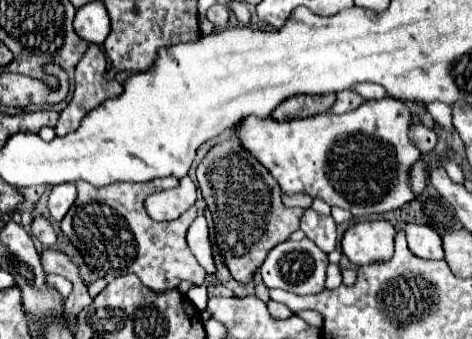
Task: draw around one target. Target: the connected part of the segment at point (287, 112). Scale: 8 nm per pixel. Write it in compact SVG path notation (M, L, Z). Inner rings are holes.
M297 95L297 97L289 97L289 101L283 101L271 113L271 117L275 121L287 121L295 117L313 117L313 115L329 111L333 103L335 103L335 95L317 95L317 97Z

